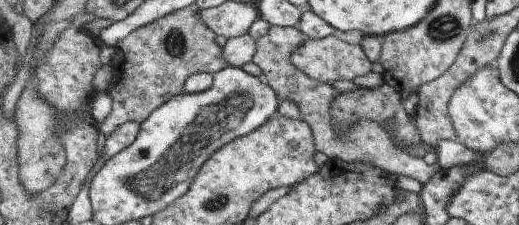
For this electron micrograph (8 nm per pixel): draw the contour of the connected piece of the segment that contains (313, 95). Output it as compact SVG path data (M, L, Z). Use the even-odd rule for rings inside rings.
M271 25L270 30L266 33L266 36L257 40L257 51L253 62L262 70L263 78L266 82L275 88L280 100L290 99L295 100L300 108L304 111L302 119L306 119L313 128L315 134L315 144L318 151L322 151L330 158L342 159L343 161L372 161L375 165L383 168L386 172L394 173L396 176L408 176L408 178L414 178L418 180L422 185L436 172L442 168L437 163L433 165L425 164L420 157L413 157L406 152L402 152L400 149L394 146L394 141L388 139L385 130L379 126L378 123L373 121L360 121L356 125L351 125L346 133L343 133L342 137L338 137L338 132L333 126L331 117L331 104L333 100L340 94L334 90L332 86L329 86L322 81L313 79L310 75L307 75L304 71L296 68L296 65L291 59L292 53L306 40L305 33L303 33L298 27L283 27L278 25Z

